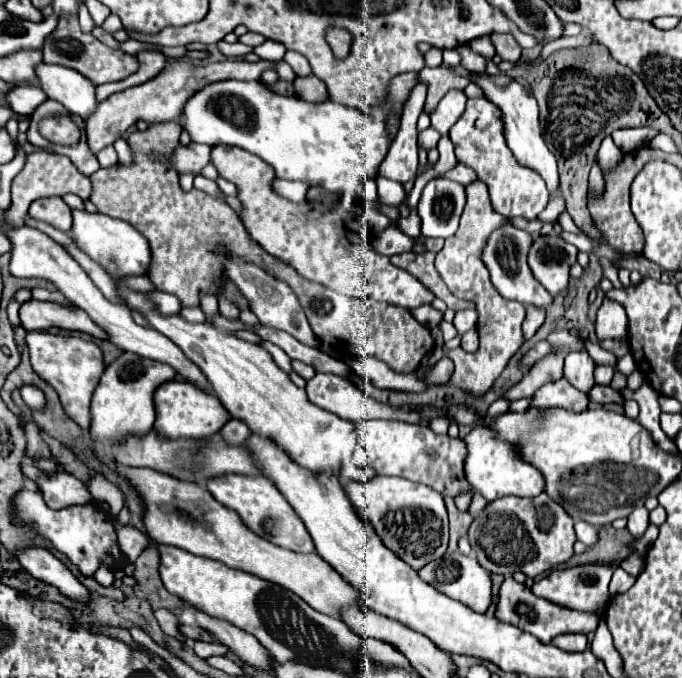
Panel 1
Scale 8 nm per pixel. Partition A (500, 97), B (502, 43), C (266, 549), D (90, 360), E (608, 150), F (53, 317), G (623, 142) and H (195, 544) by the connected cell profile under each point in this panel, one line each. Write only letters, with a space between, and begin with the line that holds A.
A
B
C H
D
E
F
G

